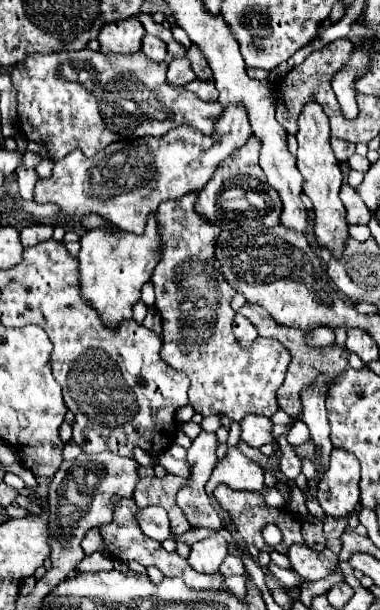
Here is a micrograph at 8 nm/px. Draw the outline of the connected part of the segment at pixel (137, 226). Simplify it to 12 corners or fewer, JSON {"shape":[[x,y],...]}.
{"shape":[[239,106],[211,136],[73,150],[33,200],[143,234],[161,202],[201,192],[249,136]]}

